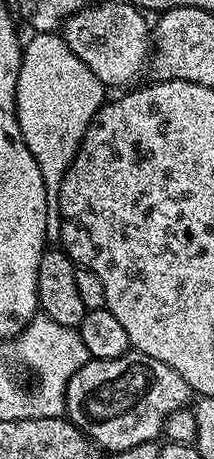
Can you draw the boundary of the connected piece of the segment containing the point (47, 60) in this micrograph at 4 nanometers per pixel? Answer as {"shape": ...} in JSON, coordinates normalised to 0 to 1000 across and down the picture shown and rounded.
{"shape":[[[173,70],[145,83],[154,87],[136,96],[126,89],[107,98],[93,124],[93,159],[75,181],[75,255],[84,257],[84,275],[103,283],[103,301],[140,327],[140,336],[159,336],[159,353],[178,353],[178,370],[196,370],[196,397],[215,405],[224,464],[215,466],[206,512],[229,525],[262,527],[280,519],[290,388],[364,336],[402,283],[477,224],[467,207],[495,200],[495,192],[458,170],[439,170],[421,144],[402,144],[402,135],[383,135],[383,126],[364,126],[364,118],[346,118],[346,109],[327,109],[294,76],[262,70]]]}

